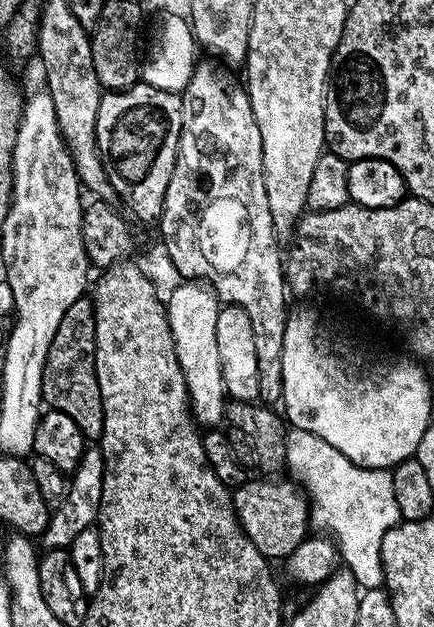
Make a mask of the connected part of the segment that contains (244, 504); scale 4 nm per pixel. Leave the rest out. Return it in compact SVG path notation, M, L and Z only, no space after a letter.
M248 479L234 490L233 500L239 526L268 559L286 559L309 536L309 501L304 490L294 480Z

